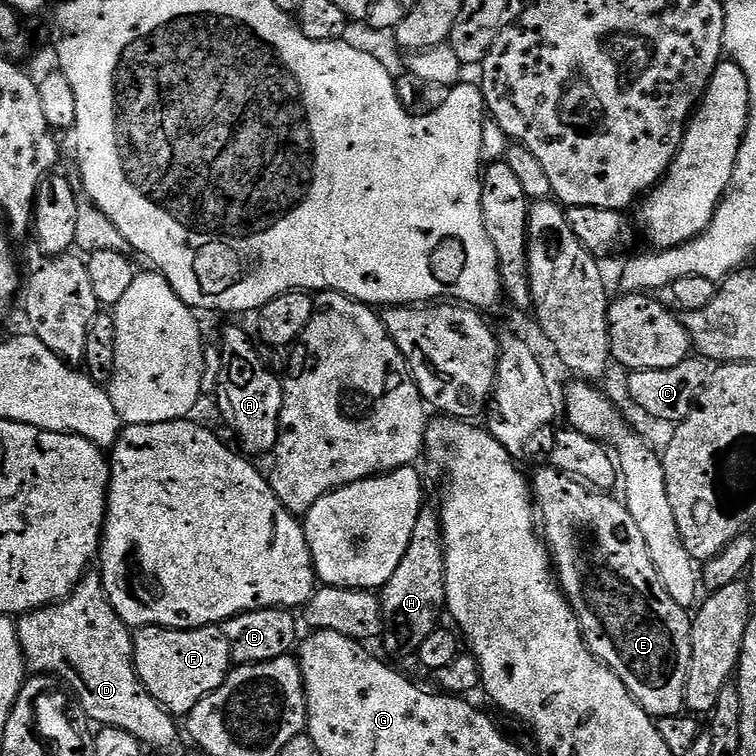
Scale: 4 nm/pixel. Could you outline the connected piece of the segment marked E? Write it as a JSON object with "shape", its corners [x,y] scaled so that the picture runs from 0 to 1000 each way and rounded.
{"shape":[[[714,616],[708,620],[709,631],[701,635],[704,660],[708,676],[712,679],[713,692],[717,694],[717,709],[725,721],[728,739],[733,747],[733,761],[762,811],[762,820],[767,825],[767,836],[778,851],[778,857],[831,909],[831,917],[856,939],[858,947],[898,947],[906,940],[907,897],[913,892],[913,870],[915,869],[915,815],[892,791],[886,791],[881,775],[876,775],[876,765],[870,765],[870,754],[865,754],[865,743],[860,743],[860,728],[854,728],[854,716],[849,712],[839,685],[833,685],[833,675],[819,660],[799,648],[778,644],[776,640],[762,634],[761,630],[747,630],[737,619]]]}

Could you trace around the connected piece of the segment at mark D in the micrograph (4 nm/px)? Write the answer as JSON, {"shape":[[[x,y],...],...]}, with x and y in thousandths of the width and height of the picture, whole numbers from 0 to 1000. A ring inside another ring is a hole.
{"shape":[[[118,754],[106,766],[106,772],[86,794],[74,799],[63,799],[60,804],[52,804],[44,810],[34,810],[25,816],[21,827],[21,837],[26,844],[26,857],[32,861],[33,880],[44,890],[65,892],[75,889],[93,909],[101,914],[111,942],[122,952],[128,952],[128,959],[146,963],[160,963],[177,976],[183,976],[192,987],[209,989],[214,995],[222,995],[233,983],[241,979],[241,963],[235,959],[234,948],[221,942],[198,917],[190,911],[190,903],[180,889],[177,876],[176,832],[151,807],[151,802],[143,795],[143,787],[138,779],[138,767],[131,755]]]}

